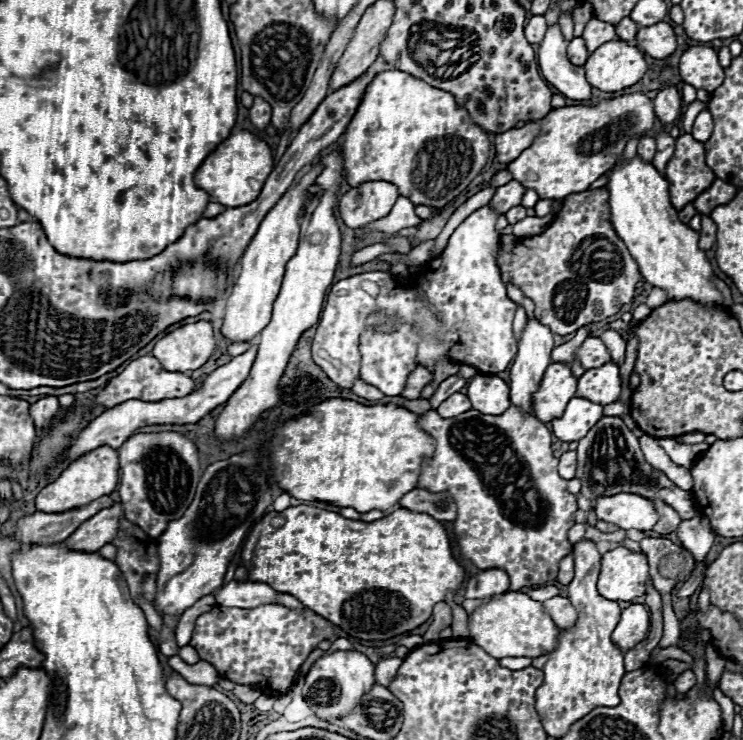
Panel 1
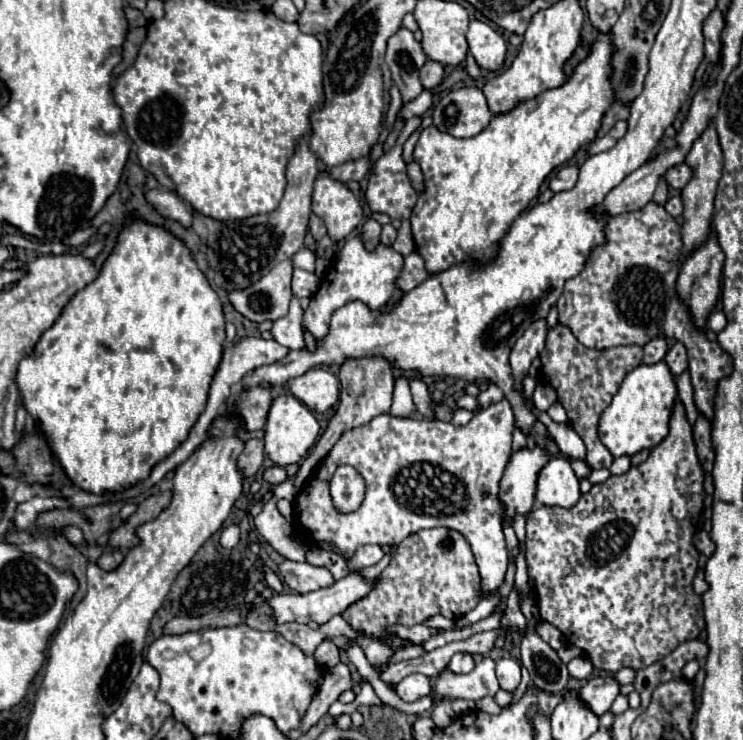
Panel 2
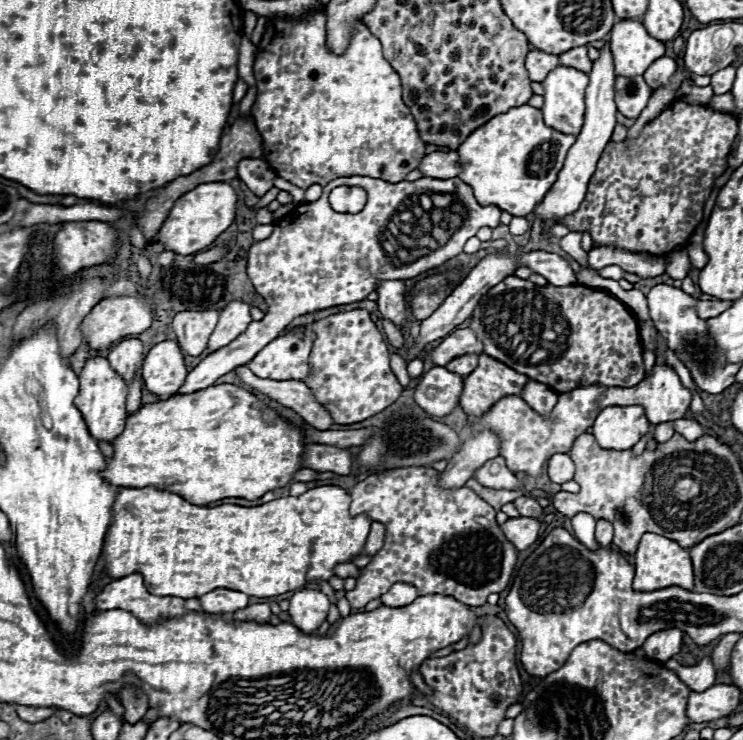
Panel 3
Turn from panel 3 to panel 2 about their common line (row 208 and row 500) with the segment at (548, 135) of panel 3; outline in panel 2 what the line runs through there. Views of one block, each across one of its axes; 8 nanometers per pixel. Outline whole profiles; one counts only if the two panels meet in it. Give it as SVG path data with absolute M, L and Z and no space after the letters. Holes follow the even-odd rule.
M526 448L512 454L500 482L500 502L506 504L504 520L512 522L516 514L526 516L534 508L536 476L550 458L542 448Z

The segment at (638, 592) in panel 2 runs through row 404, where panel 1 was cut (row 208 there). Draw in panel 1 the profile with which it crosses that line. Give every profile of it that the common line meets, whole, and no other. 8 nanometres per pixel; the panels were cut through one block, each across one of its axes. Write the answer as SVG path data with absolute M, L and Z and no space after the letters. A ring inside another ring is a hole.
M690 134L676 138L676 150L664 170L670 182L670 200L676 210L682 210L696 196L700 196L712 182L714 172L706 166L704 144Z

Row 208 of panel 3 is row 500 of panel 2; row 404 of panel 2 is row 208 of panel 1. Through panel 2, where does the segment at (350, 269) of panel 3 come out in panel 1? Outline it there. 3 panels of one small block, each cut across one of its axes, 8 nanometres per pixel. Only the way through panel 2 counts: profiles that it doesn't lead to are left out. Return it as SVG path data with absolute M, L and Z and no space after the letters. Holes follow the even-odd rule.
M512 180L512 182L496 188L496 194L490 200L490 208L494 208L494 212L498 212L498 214L506 214L510 208L520 206L524 192L526 192L526 188Z

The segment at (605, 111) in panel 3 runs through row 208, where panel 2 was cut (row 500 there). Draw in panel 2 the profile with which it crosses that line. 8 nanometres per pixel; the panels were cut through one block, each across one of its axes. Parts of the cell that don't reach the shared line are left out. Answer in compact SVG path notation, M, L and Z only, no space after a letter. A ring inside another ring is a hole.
M554 456L538 472L536 480L536 502L544 506L572 506L580 498L578 478L566 458Z

